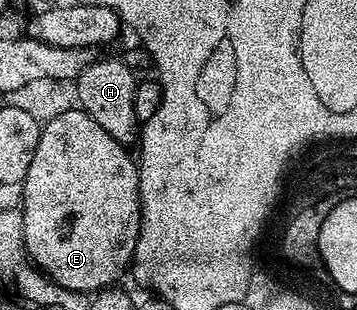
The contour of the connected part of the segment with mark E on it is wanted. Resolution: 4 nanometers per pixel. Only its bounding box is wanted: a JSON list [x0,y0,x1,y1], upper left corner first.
[19,107,140,294]

